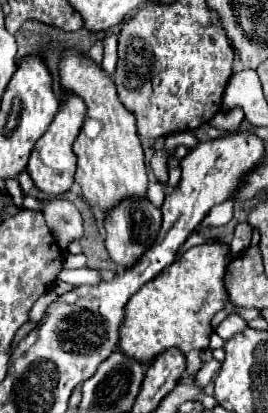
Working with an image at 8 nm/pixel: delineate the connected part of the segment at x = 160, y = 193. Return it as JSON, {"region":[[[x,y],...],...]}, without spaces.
{"region":[[[151,180],[151,184],[149,184],[149,190],[147,190],[147,198],[151,200],[151,204],[153,204],[153,206],[161,208],[161,204],[163,204],[163,198],[165,198],[165,186],[161,186],[159,182]]]}

